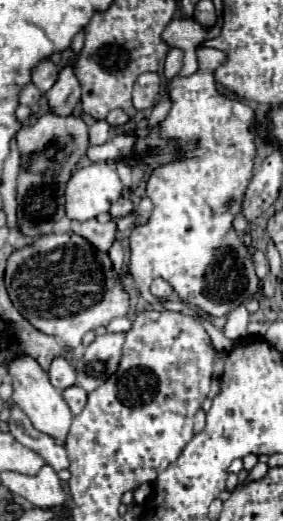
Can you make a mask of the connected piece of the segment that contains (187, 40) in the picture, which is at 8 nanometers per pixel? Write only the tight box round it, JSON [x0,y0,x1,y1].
[161,18,221,74]

